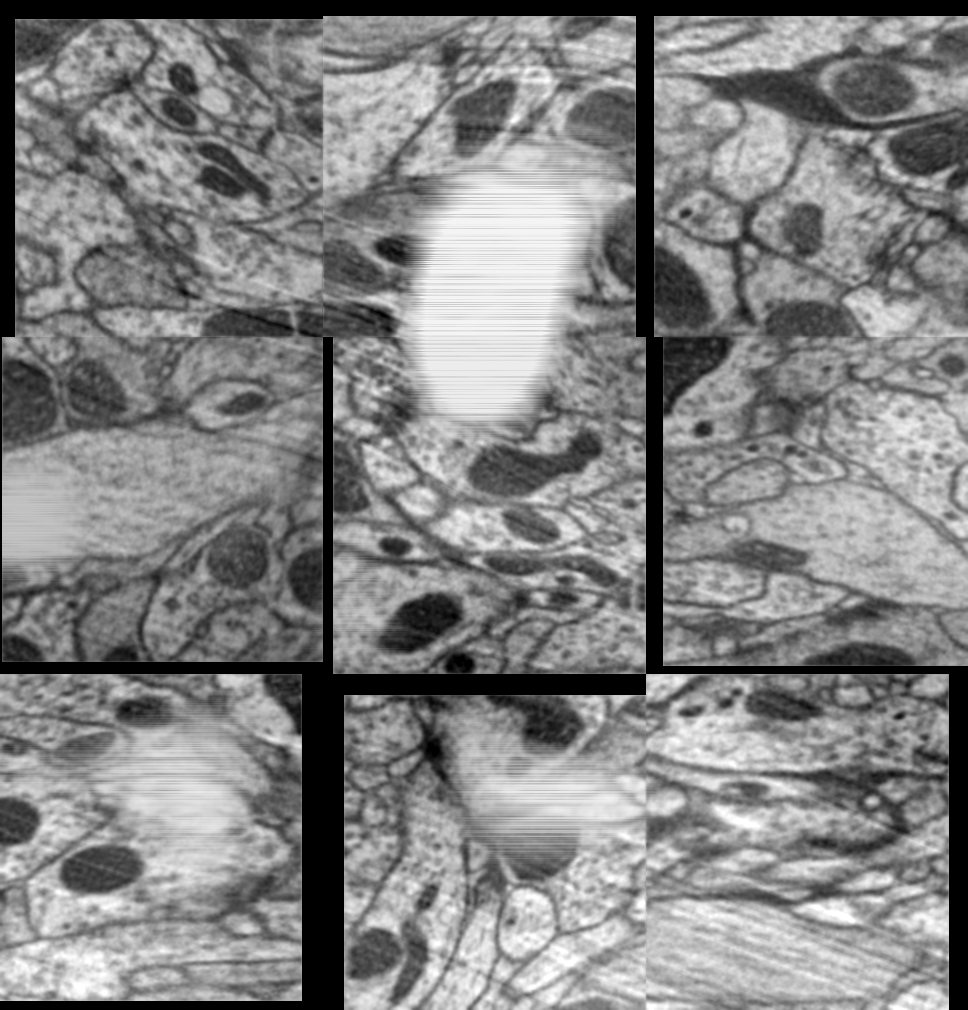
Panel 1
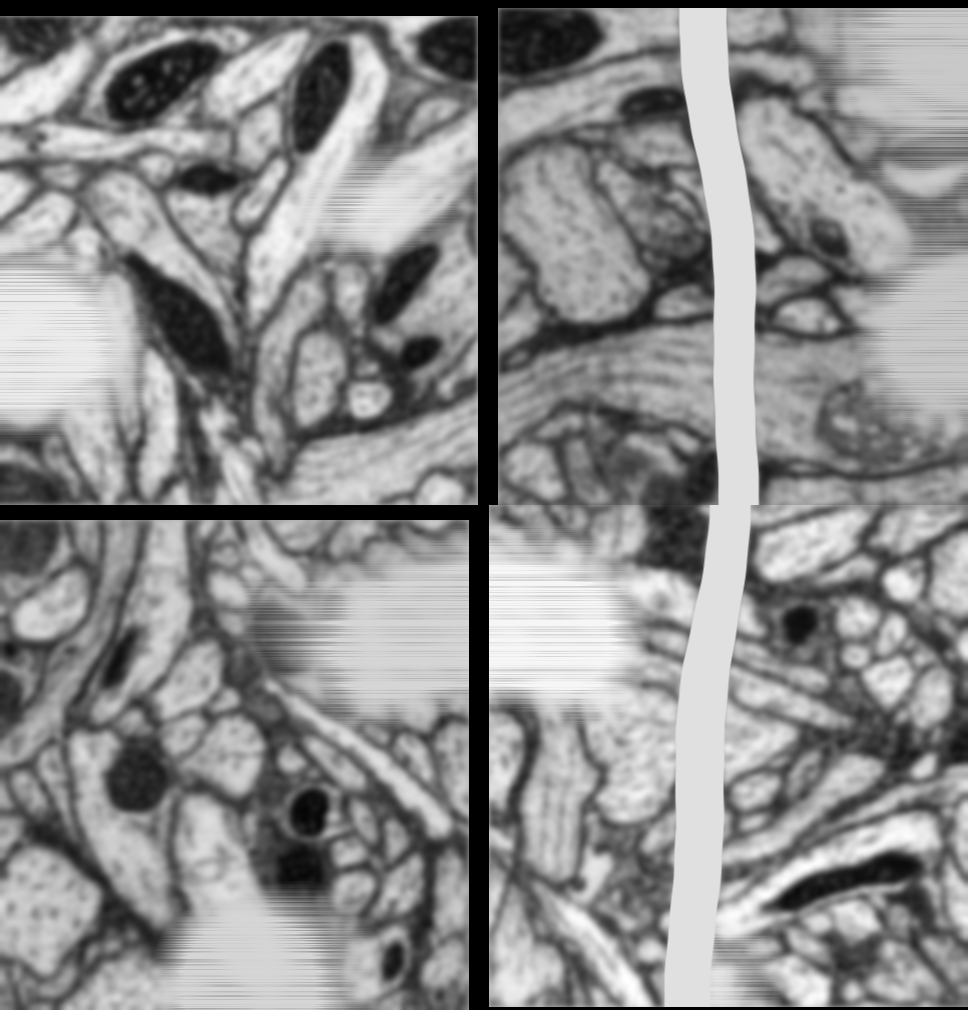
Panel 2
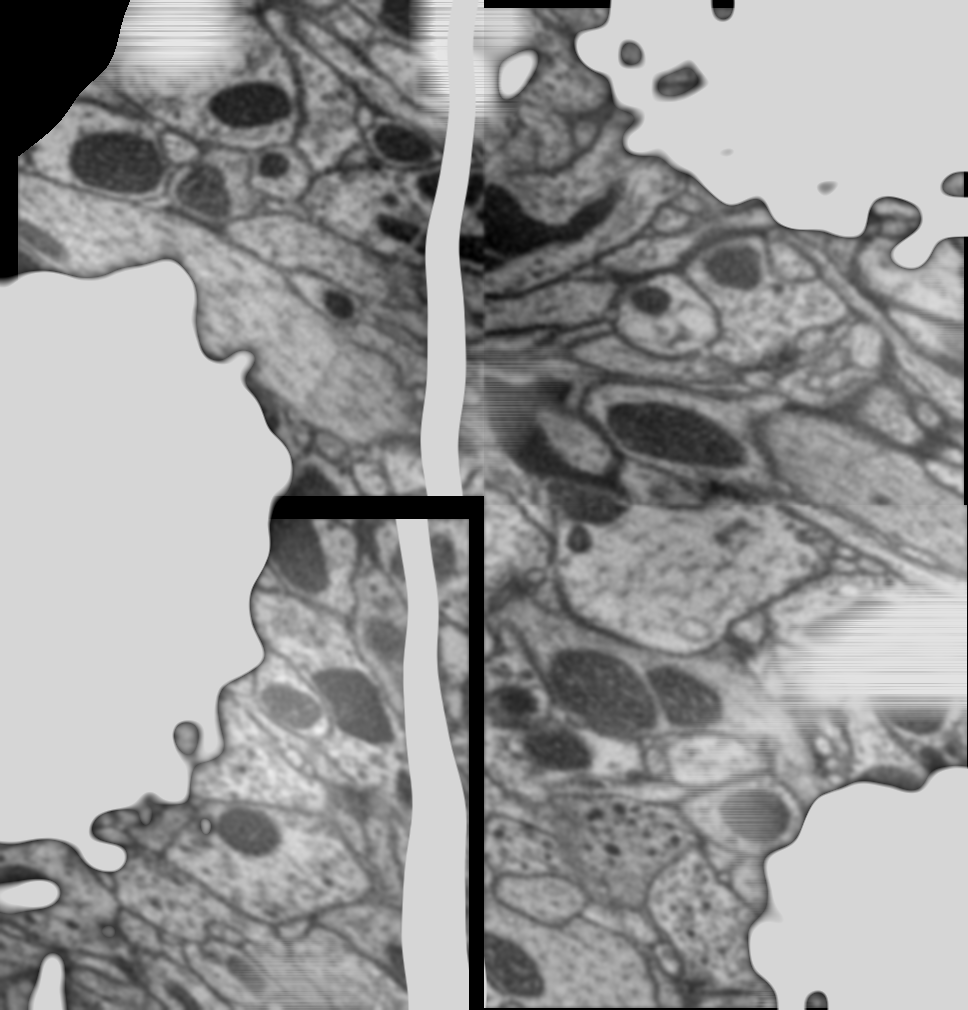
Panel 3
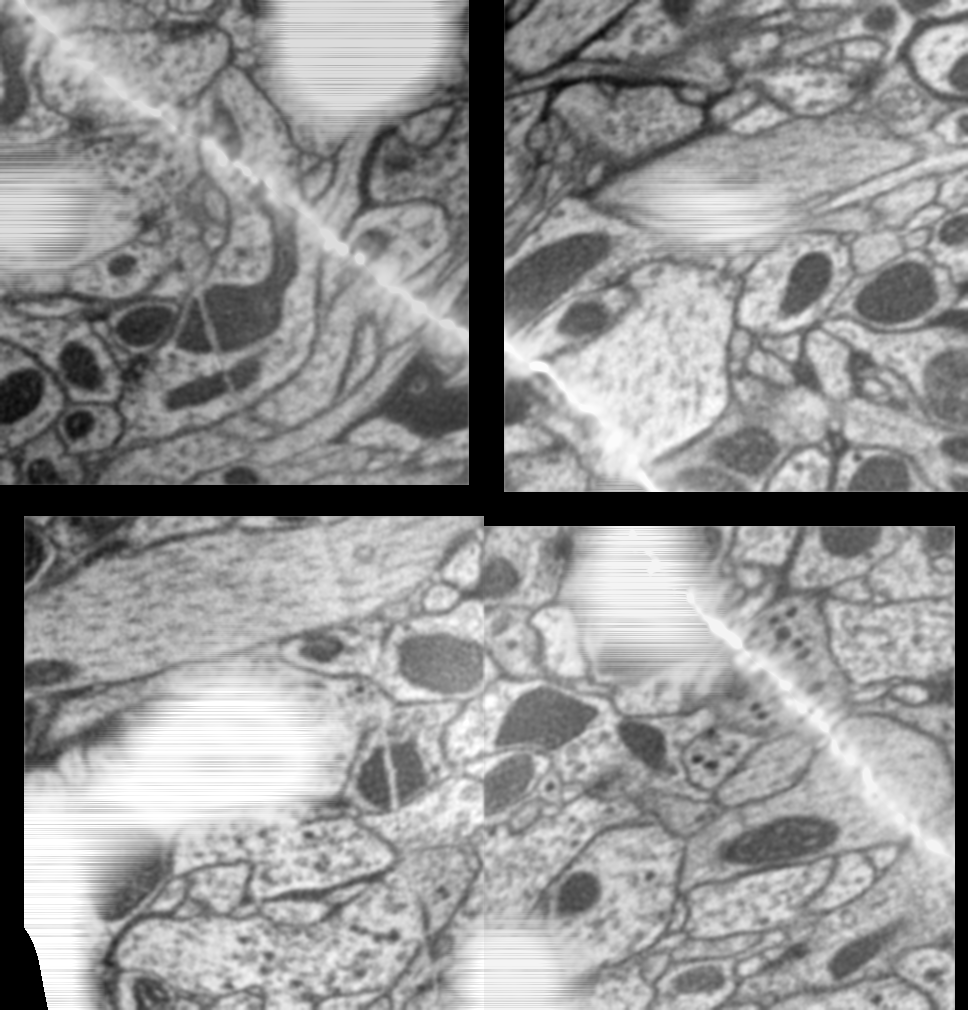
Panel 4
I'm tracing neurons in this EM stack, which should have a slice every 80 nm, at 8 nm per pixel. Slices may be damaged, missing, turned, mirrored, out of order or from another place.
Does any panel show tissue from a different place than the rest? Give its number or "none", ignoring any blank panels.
2

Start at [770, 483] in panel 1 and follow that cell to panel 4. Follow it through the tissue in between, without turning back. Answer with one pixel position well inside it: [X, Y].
[766, 772]

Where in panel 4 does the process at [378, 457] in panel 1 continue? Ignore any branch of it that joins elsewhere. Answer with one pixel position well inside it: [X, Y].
[80, 361]

